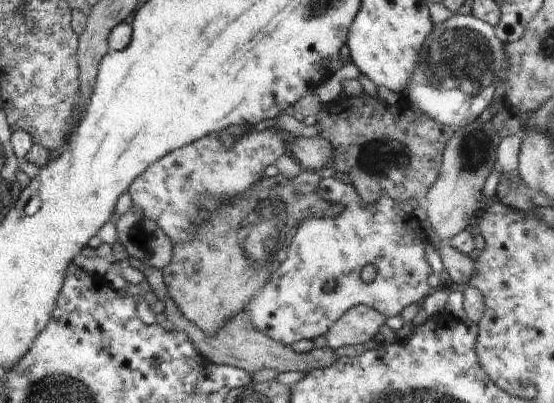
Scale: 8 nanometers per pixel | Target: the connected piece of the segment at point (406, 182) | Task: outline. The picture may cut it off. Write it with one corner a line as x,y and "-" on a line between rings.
366,92
359,97
352,97
341,93
337,99
324,103
321,111
316,115
316,125
306,126
286,112
281,113
281,117
276,117
278,128
283,132
290,133
290,137
295,136
319,136
326,139
332,145
333,168
338,168
347,173
357,191
361,201
375,203
383,195
392,197
394,200
407,204
411,198
421,199
427,197
429,187
437,181
443,157
445,145
449,143
449,138
455,133
439,125
437,121
426,115
415,115
409,107
409,99
400,96
400,100
393,104
381,101
381,99
371,97

